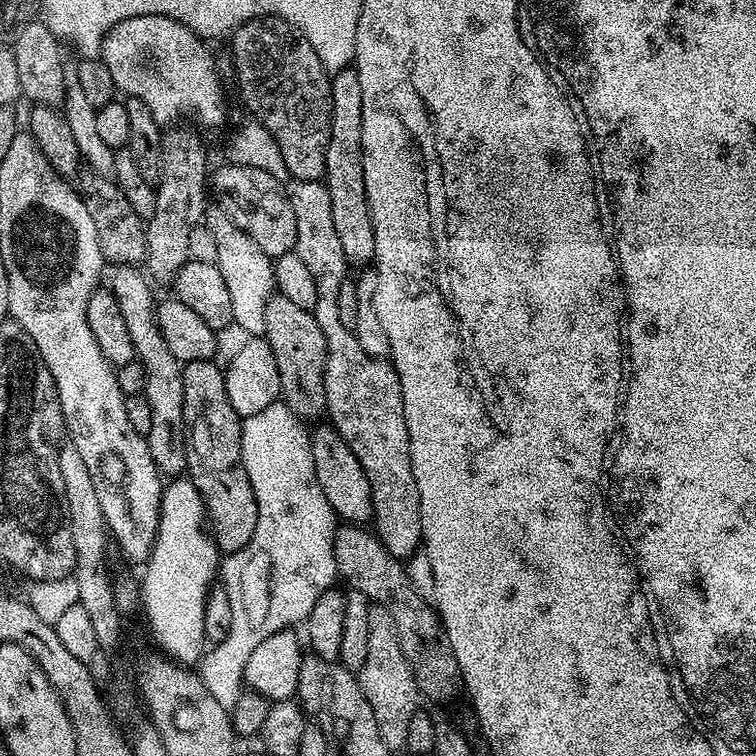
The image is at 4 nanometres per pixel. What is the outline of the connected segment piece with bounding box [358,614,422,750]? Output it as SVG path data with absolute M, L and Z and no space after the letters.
M373 615L366 662L362 662L358 679L362 694L366 694L366 702L370 702L370 710L374 710L374 722L378 722L378 734L382 734L382 742L386 742L386 746L393 750L403 749L407 745L410 722L421 707L422 697L418 682L414 682L410 662L406 662L402 655L402 646L398 646L398 638L388 616Z

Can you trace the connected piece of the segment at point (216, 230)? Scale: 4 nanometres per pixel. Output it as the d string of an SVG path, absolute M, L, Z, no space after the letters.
M219 206L205 207L202 224L210 230L218 249L215 263L230 293L232 322L242 326L249 336L263 336L266 326L266 302L274 295L273 257L262 254L262 249L254 243L254 238L250 238L246 230L238 230L238 226L234 226L234 222Z

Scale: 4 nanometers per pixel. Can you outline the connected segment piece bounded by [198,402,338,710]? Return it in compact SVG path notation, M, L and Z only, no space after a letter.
M277 402L266 406L266 410L258 410L258 414L250 414L243 417L240 429L242 430L242 466L246 466L246 474L250 478L250 486L254 486L254 498L258 502L258 526L254 526L254 538L250 538L250 542L246 542L246 546L242 546L242 550L227 553L219 565L218 576L222 581L222 587L230 598L230 630L226 634L224 641L209 647L198 661L198 674L202 678L202 682L206 682L206 690L210 690L210 695L221 706L229 710L236 705L238 698L242 694L242 689L245 687L244 671L246 670L246 662L250 662L250 654L254 654L254 649L264 639L270 638L270 634L278 634L307 620L310 610L314 610L314 602L318 602L318 594L322 594L327 588L333 587L338 580L336 563L334 562L334 534L338 527L338 517L333 512L330 502L326 502L326 494L322 494L322 486L318 486L318 478L314 474L312 437L305 421L296 416L290 410L290 406L286 406L283 402Z

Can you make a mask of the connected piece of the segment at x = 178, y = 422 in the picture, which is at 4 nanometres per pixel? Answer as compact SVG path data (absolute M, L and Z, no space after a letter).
M130 264L113 267L111 271L110 291L118 302L118 310L122 310L122 319L126 321L130 342L134 342L136 360L145 372L142 395L146 398L146 402L150 402L150 430L146 437L150 458L154 458L156 469L161 474L168 478L176 478L188 466L184 427L184 387L182 386L184 364L178 358L174 358L174 354L170 354L170 346L166 346L166 340L158 330L156 325L158 300L157 297L152 297L153 285L149 277L139 267Z

